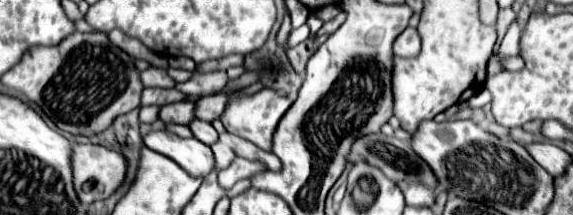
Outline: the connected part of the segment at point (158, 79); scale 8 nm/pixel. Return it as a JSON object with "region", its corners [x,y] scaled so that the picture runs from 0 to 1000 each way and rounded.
{"region":[[[262,312],[258,330],[248,330],[248,386],[255,405],[304,405],[307,377],[293,349],[290,321]]]}

